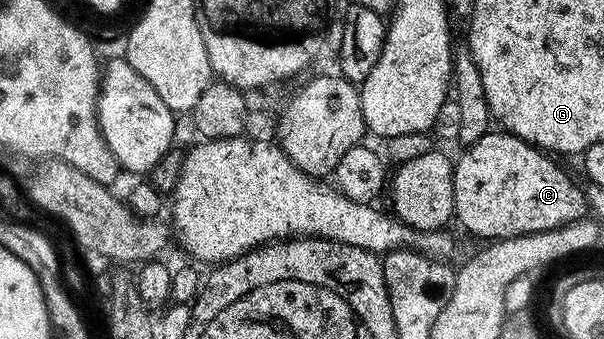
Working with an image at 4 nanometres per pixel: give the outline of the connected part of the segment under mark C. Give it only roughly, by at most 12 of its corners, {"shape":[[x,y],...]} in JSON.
{"shape":[[490,130],[454,160],[455,219],[484,242],[585,219],[549,153]]}

